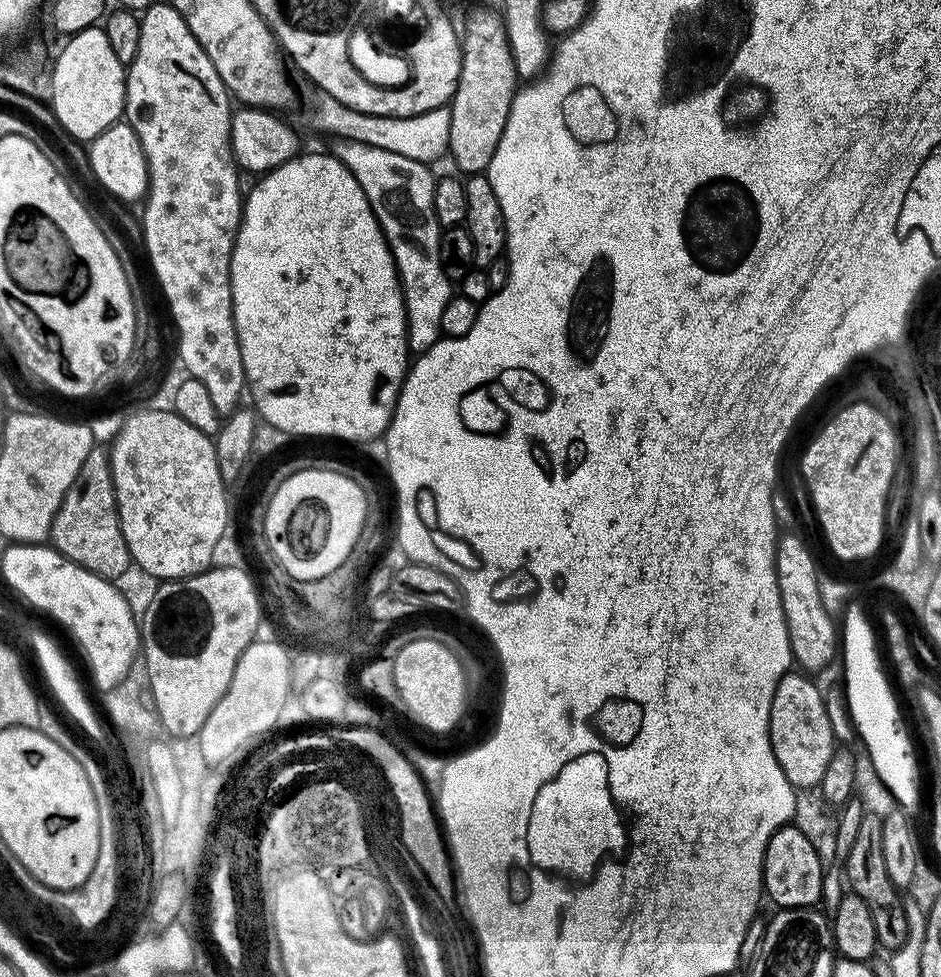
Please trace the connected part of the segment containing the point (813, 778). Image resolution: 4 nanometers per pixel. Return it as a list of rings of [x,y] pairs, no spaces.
[[[790,670],[778,682],[774,690],[774,698],[770,702],[770,746],[774,750],[774,758],[778,758],[778,766],[782,766],[782,774],[797,790],[812,790],[819,785],[821,778],[826,774],[832,757],[838,751],[836,732],[832,729],[832,720],[828,717],[828,708],[824,705],[824,696],[820,688],[812,680],[811,675],[800,670]]]

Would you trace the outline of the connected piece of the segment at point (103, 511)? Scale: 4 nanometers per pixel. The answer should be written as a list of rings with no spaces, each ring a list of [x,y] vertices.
[[[93,446],[78,470],[78,478],[66,490],[50,533],[51,547],[61,552],[72,564],[84,568],[103,580],[119,581],[119,576],[133,567],[134,561],[122,534],[112,477],[112,457],[107,447]]]

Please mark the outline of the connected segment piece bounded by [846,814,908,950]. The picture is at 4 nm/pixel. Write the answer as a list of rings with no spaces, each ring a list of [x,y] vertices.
[[[865,814],[858,829],[858,836],[854,846],[849,850],[846,863],[846,884],[853,893],[856,893],[866,902],[873,915],[877,928],[877,938],[881,949],[895,950],[903,946],[907,941],[907,918],[904,913],[905,905],[900,900],[901,893],[895,882],[890,878],[886,870],[886,861],[883,857],[883,824],[884,821],[878,815]]]

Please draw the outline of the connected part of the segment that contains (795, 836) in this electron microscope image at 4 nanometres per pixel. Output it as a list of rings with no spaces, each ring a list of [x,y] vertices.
[[[795,826],[779,828],[770,838],[764,851],[764,879],[762,888],[765,893],[772,895],[777,909],[785,908],[811,908],[821,903],[823,894],[823,876],[826,864],[820,860],[818,850],[810,842],[810,838]]]

